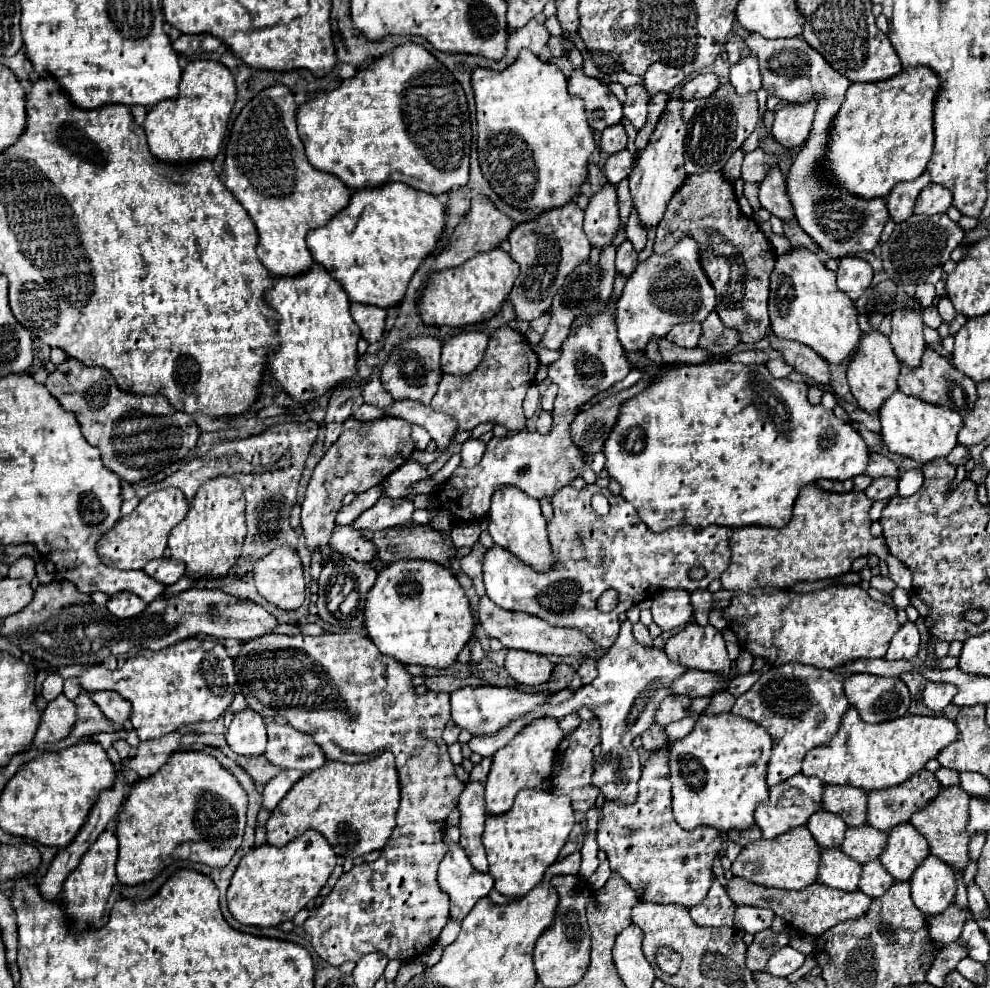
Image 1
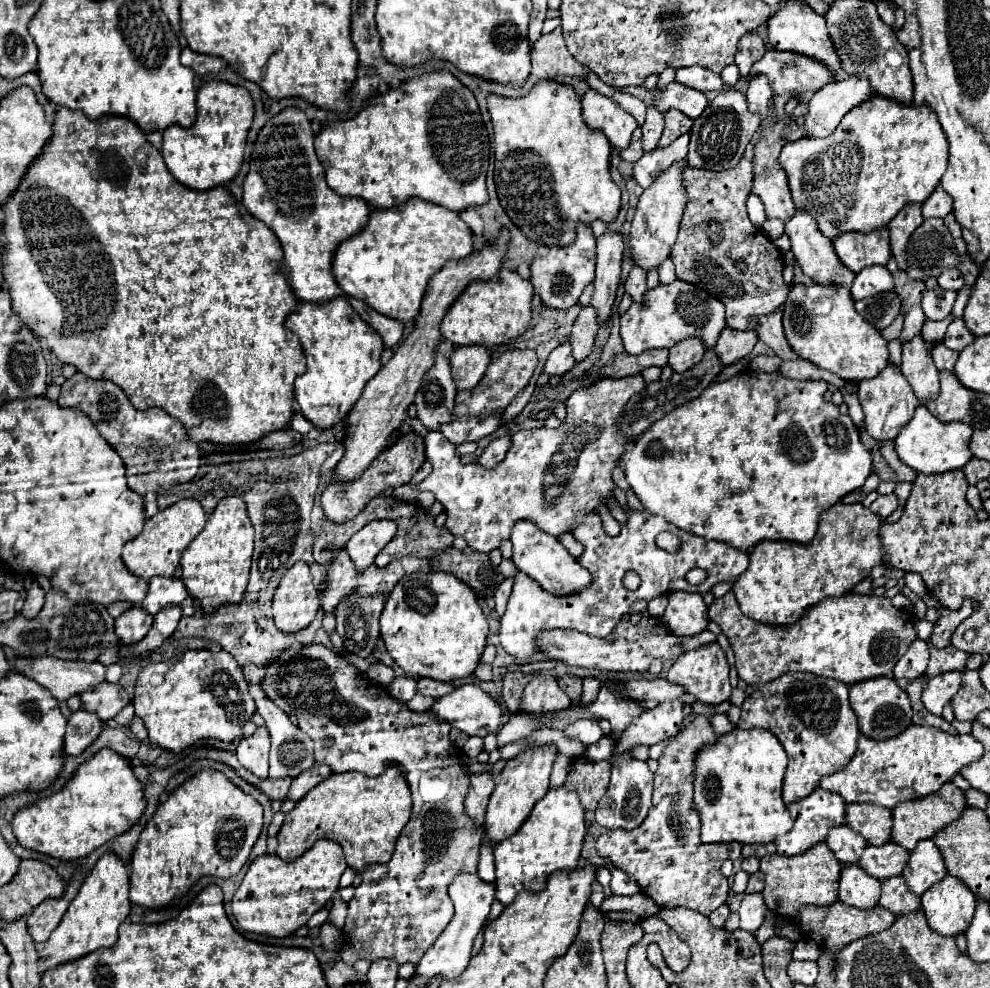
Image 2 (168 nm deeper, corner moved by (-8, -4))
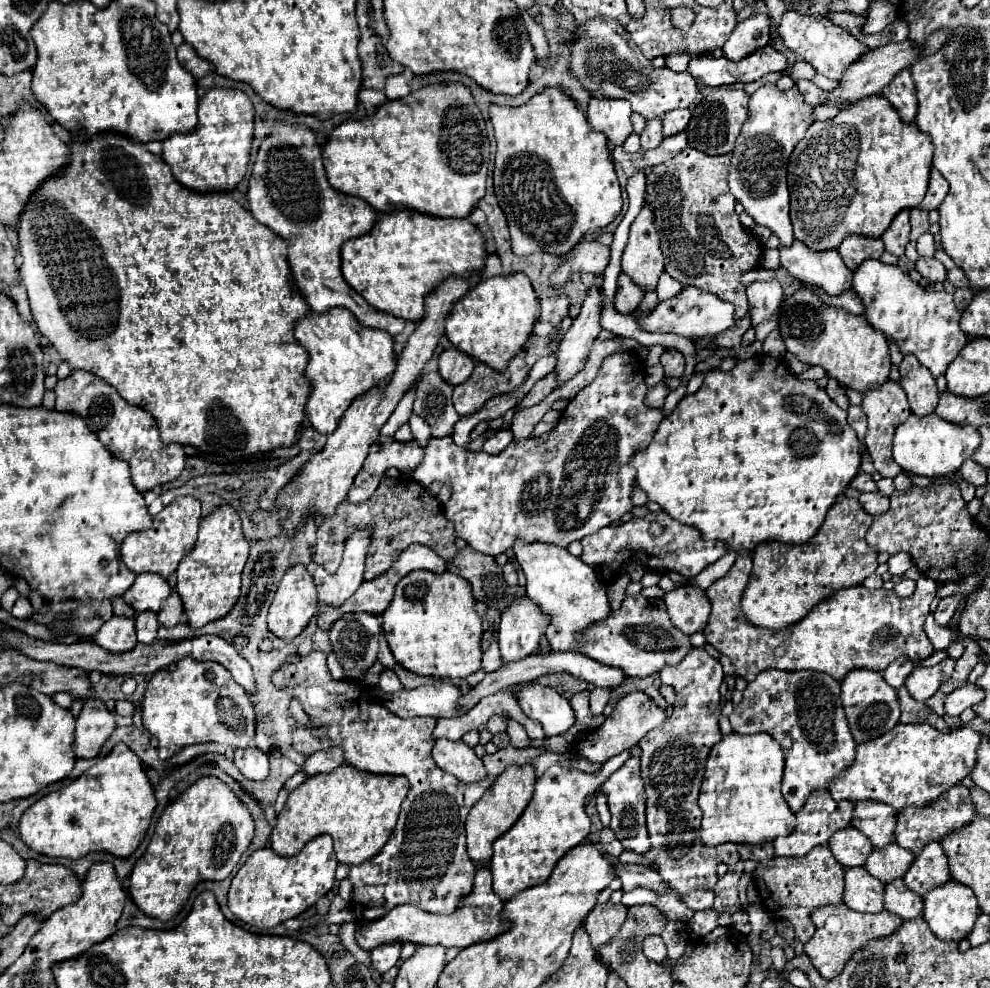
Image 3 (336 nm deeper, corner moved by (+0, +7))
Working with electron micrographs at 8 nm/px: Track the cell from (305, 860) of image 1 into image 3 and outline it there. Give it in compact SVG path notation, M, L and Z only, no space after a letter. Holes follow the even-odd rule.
M317 836L291 858L283 858L271 848L255 850L231 880L229 908L241 922L247 922L251 926L277 926L289 918L297 918L321 896L325 896L333 888L337 866L339 862L335 860L333 838L329 836Z

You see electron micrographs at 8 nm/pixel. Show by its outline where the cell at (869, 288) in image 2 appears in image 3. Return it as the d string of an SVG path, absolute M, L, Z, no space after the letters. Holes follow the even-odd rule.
M865 260L853 276L853 290L865 306L867 322L885 338L893 340L901 354L913 354L919 364L931 370L933 378L945 374L949 364L969 342L969 336L959 328L961 310L955 306L951 294L925 290L919 282L911 280L899 266L883 264L881 260Z

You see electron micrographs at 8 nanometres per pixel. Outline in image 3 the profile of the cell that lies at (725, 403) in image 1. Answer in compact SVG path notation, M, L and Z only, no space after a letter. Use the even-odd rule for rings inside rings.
M763 354L763 356L755 356L755 358L749 358L749 360L737 362L735 368L727 370L727 372L721 372L717 368L711 370L705 376L703 386L695 394L685 396L677 404L677 408L673 410L671 416L663 418L663 422L659 424L651 444L645 450L641 450L633 456L631 466L637 470L637 474L639 474L637 484L649 496L649 500L657 502L673 520L697 528L701 532L703 540L719 540L719 542L727 544L727 548L733 550L733 552L753 552L755 546L761 544L761 542L805 544L809 538L815 536L815 532L819 530L819 526L825 520L827 510L835 504L837 496L851 484L851 480L859 472L861 444L859 444L857 434L853 432L853 428L847 424L845 418L847 418L847 412L841 410L827 396L827 392L823 388L819 388L813 380L805 382L805 380L795 378L781 360Z

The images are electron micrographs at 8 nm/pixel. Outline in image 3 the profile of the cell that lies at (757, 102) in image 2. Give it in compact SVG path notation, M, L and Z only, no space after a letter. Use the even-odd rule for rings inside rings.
M775 84L761 86L749 100L749 118L731 152L731 168L727 184L731 194L743 204L745 212L771 230L781 246L793 244L793 228L789 220L789 190L787 190L787 164L789 156L805 136L807 128L815 122L813 106L805 102L803 94L793 84L789 90L779 90Z

